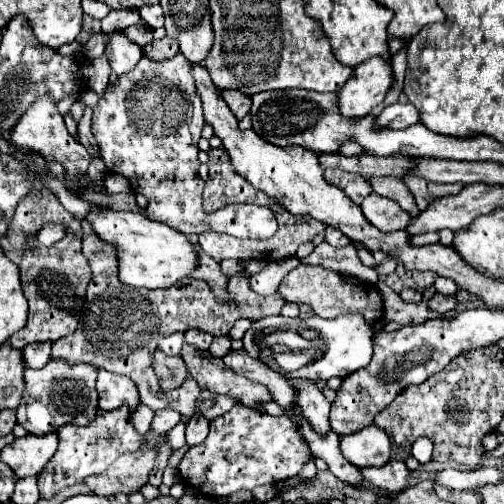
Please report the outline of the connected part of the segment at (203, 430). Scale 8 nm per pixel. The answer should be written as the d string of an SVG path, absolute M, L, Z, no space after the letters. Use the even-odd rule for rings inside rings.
M194 414L194 416L186 422L186 444L188 444L188 446L202 444L204 438L208 436L208 426L210 426L210 422L208 422L204 416Z

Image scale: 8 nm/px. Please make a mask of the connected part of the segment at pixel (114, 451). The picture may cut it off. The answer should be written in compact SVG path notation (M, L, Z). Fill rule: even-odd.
M120 406L120 410L112 410L112 412L98 410L96 418L88 426L76 426L76 424L60 426L58 438L60 444L56 454L50 458L44 472L40 472L38 476L40 496L46 500L52 498L58 490L82 482L90 474L104 472L118 456L132 454L140 450L142 444L146 442L146 438L136 432L128 406Z

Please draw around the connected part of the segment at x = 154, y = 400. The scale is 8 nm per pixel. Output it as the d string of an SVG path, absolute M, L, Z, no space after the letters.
M82 218L82 226L84 226L84 246L82 252L88 258L90 266L92 266L92 280L88 284L88 292L86 292L86 308L80 314L80 326L76 328L76 334L70 334L68 338L60 338L60 342L52 342L52 358L60 360L64 358L66 362L72 364L92 364L98 368L106 368L114 374L126 374L134 380L138 392L140 392L140 400L150 406L152 410L162 410L162 408L170 408L170 396L166 396L158 384L158 378L152 370L152 352L158 346L158 340L164 338L170 332L176 330L188 330L188 328L198 328L204 330L212 336L224 336L230 332L230 328L234 326L234 322L238 318L250 318L250 320L258 320L258 318L266 318L270 314L280 314L282 306L286 304L284 298L280 298L280 294L270 294L270 296L260 296L250 288L250 274L240 270L238 274L234 274L230 278L230 302L222 304L218 302L208 284L196 278L184 278L180 284L174 284L172 288L166 290L144 290L144 288L134 288L134 286L124 286L118 278L118 266L116 266L116 250L112 250L112 246L108 246L108 242L100 242L100 238L96 238L92 234L92 224L84 222Z

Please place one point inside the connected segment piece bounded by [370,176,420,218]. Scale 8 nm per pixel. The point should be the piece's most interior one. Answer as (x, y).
(391, 186)

